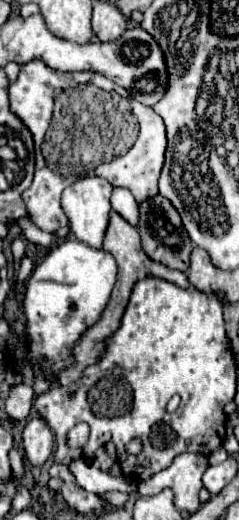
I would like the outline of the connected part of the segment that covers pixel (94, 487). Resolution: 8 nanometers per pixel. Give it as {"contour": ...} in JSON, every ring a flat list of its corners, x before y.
{"contour":[[72,460,68,464,68,470,74,474,76,484,92,494,104,494,110,490,112,492,118,490,118,492,126,492,126,494,136,492,136,484,132,484,132,480,128,480,124,476,112,478,106,472,102,472,100,468,86,464,84,460]]}

